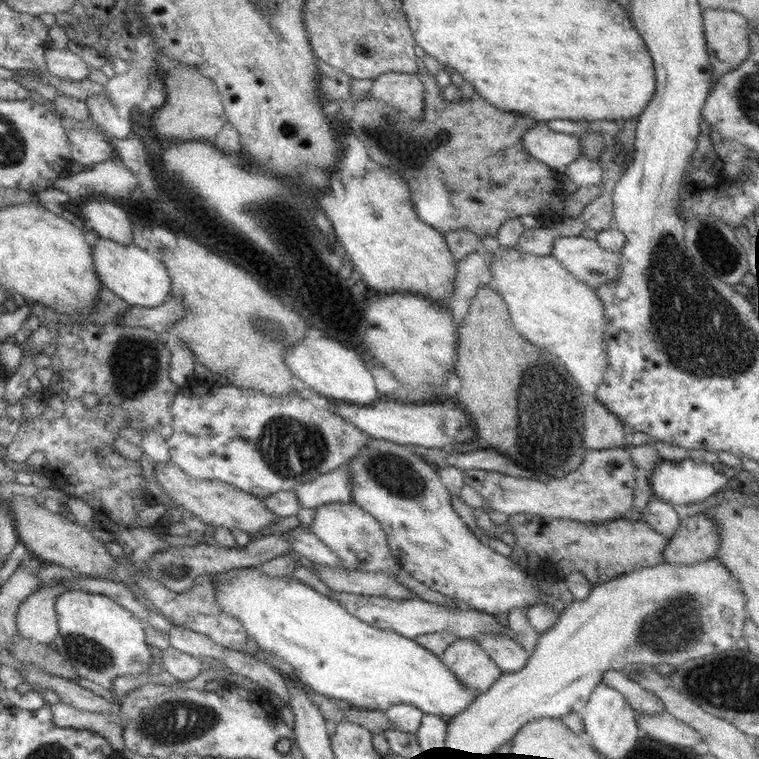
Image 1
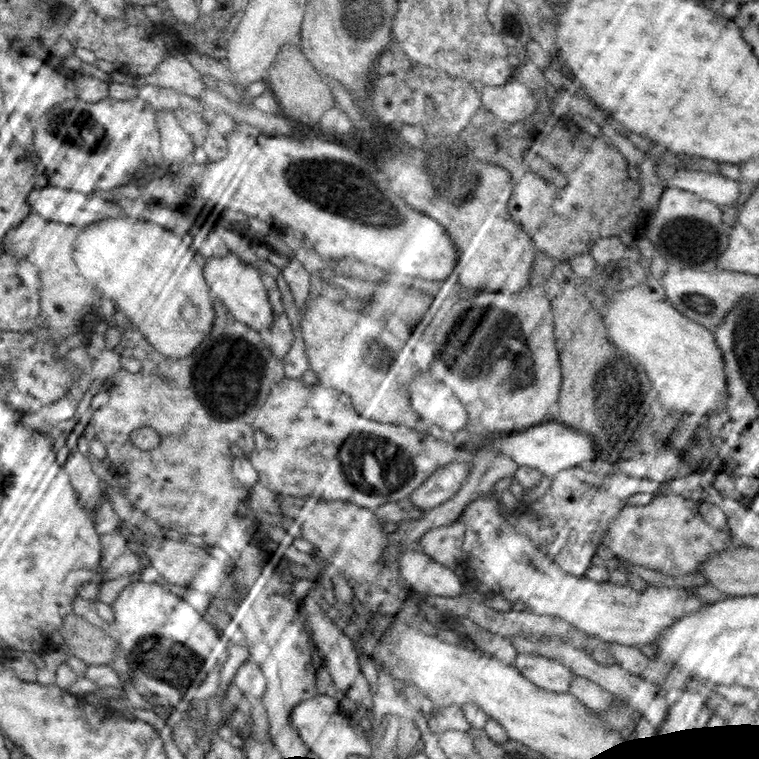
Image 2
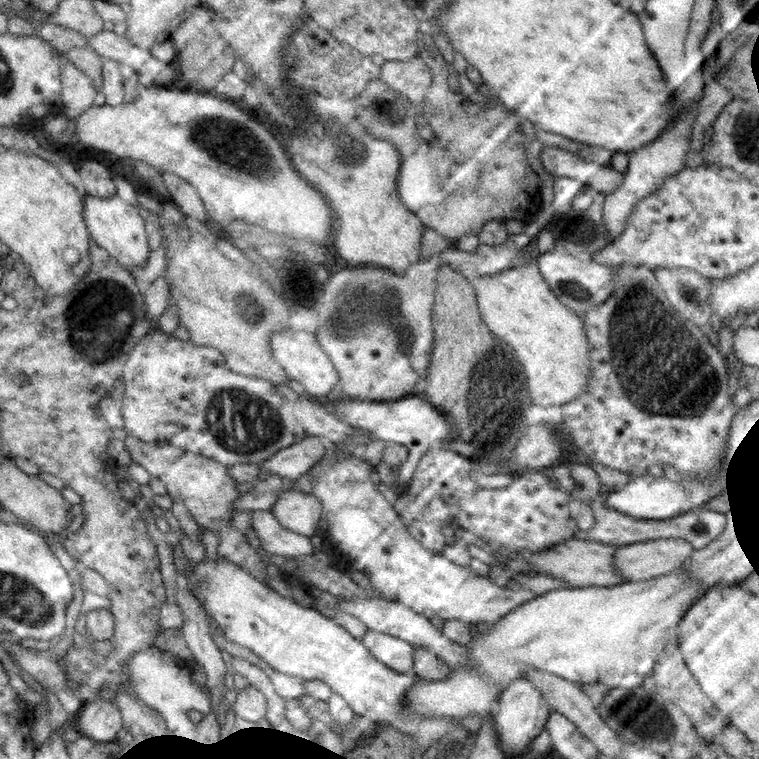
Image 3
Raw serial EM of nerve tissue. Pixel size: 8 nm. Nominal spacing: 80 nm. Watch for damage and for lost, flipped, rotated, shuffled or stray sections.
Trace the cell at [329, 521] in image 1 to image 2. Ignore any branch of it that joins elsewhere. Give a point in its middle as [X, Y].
[443, 545]

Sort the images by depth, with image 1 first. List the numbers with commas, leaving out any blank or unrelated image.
1, 3, 2

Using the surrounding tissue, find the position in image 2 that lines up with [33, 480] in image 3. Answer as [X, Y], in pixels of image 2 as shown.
[170, 538]

